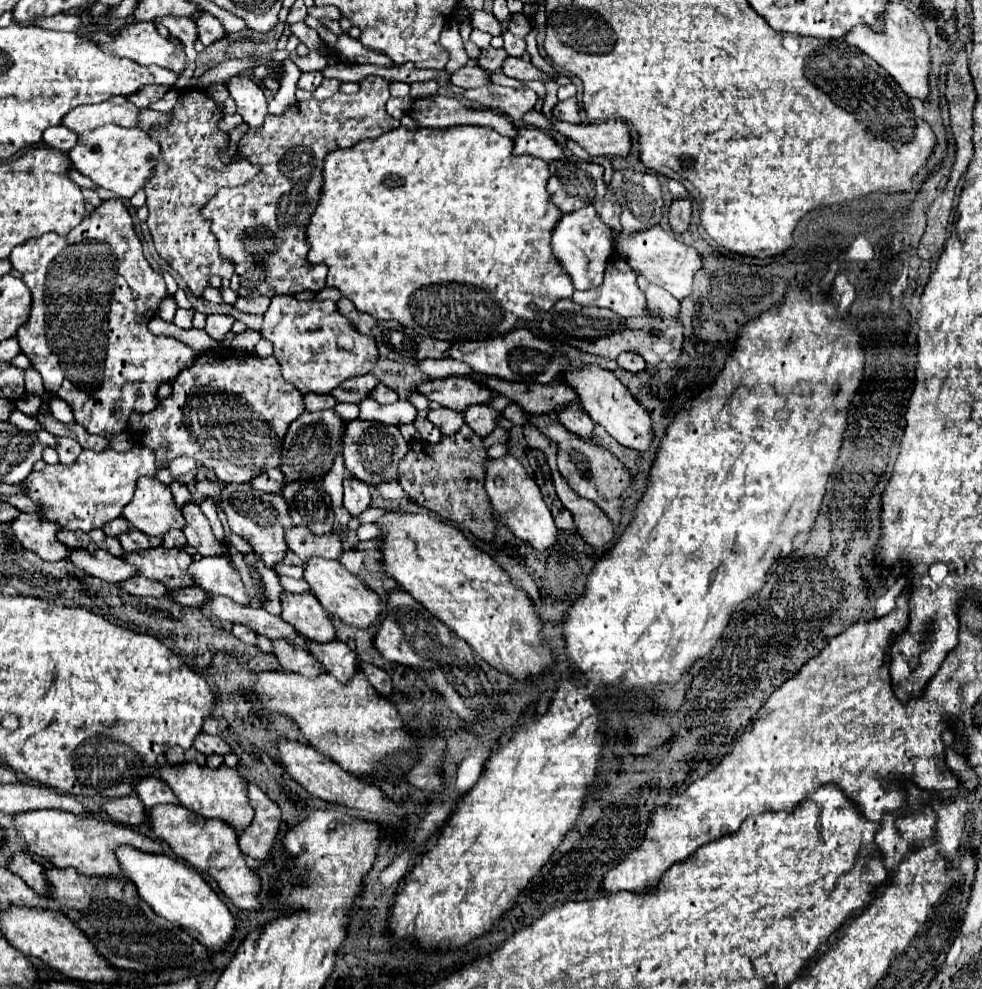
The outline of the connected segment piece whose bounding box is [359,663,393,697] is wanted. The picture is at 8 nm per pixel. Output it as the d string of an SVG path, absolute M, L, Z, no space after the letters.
M359 663L359 671L367 677L367 681L375 687L375 691L379 691L379 695L391 695L389 691L393 691L393 685L391 685L391 677L383 671L383 669L379 669L379 667L375 667L375 665L369 665L369 663Z

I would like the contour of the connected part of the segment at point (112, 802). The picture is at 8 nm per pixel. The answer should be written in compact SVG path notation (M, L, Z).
M125 795L117 799L109 799L103 803L101 811L111 819L119 821L121 825L141 825L145 821L145 807L137 795Z

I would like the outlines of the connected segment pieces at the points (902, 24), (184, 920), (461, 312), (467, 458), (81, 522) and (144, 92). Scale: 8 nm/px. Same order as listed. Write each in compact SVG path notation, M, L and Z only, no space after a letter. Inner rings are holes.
M887 3L885 13L879 19L883 23L883 31L875 31L867 23L861 23L853 27L845 41L853 47L859 47L863 53L867 53L871 59L875 59L893 79L895 83L907 91L911 97L925 99L929 93L927 87L927 71L929 71L929 37L921 25L921 21L901 3Z
M119 845L115 849L115 857L119 861L121 873L135 885L139 897L149 907L153 907L159 917L185 929L193 939L197 939L211 951L221 951L225 947L235 931L235 921L227 905L193 867L167 855L139 851L131 845Z
M455 125L449 129L407 129L397 127L379 139L361 141L351 149L339 149L325 157L323 165L323 187L317 209L307 225L307 243L309 253L307 259L311 263L325 263L329 267L327 287L335 287L343 297L355 303L357 311L369 313L375 319L393 319L403 327L413 329L421 337L433 337L441 341L457 341L457 339L483 339L495 333L503 333L515 327L517 319L525 317L525 309L539 307L551 309L557 299L565 299L573 295L573 283L567 279L565 271L555 263L551 255L551 227L555 227L555 219L563 215L547 195L547 179L549 169L547 163L535 159L531 155L513 157L511 155L511 139L491 131L487 127L475 125ZM447 287L457 287L459 291L447 291Z
M467 425L451 437L443 435L439 443L411 441L409 451L399 461L399 485L417 505L453 521L455 525L463 525L475 537L489 541L495 523L493 507L483 489L483 459L487 459L483 441Z
M135 445L129 453L117 453L105 447L101 453L85 449L71 465L47 465L43 471L33 471L23 481L23 493L39 503L39 517L57 521L63 529L91 531L121 515L121 509L131 501L135 483L141 475L155 475L155 455L147 447Z
M147 85L147 87L141 87L139 91L135 91L133 95L127 95L127 99L137 107L147 107L147 105L155 103L157 99L161 99L165 91L169 91L167 85Z

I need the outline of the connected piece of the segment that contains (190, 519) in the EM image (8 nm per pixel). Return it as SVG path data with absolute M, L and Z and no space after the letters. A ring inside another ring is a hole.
M185 503L181 507L181 513L185 517L185 527L183 533L187 537L187 543L191 547L195 547L203 557L205 555L219 555L219 551L223 551L223 547L219 547L219 541L213 537L209 519L201 513L197 503Z

